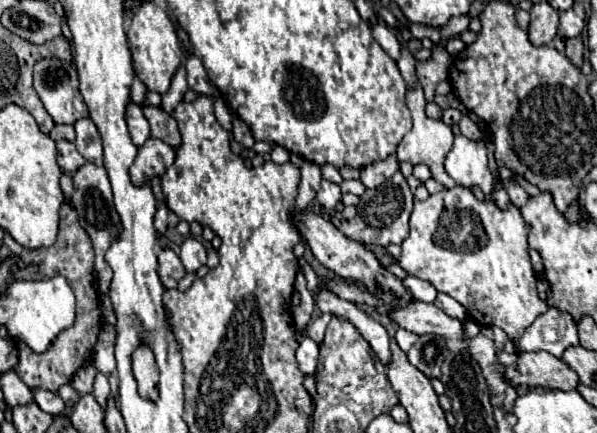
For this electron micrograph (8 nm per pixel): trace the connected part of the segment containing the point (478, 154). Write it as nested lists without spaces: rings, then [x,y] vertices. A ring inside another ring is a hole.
[[[465,136],[455,138],[455,144],[445,160],[445,170],[457,184],[477,184],[485,194],[495,184],[493,174],[487,168],[485,142],[473,142]]]

